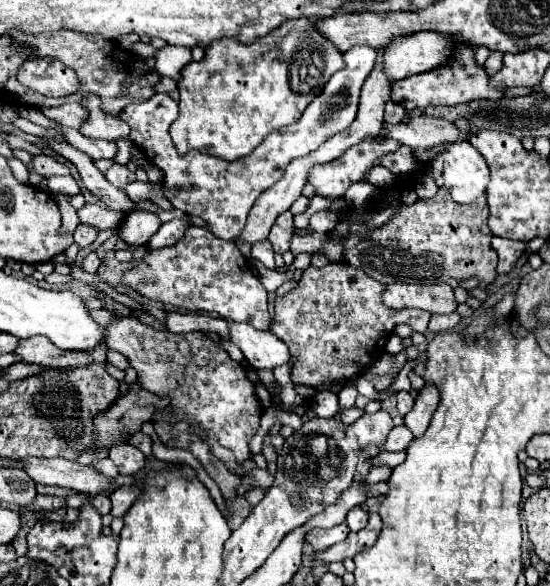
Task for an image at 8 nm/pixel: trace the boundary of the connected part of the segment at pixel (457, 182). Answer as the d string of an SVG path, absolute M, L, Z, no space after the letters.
M464 139L444 153L444 187L458 203L474 203L488 187L490 173L484 157Z

